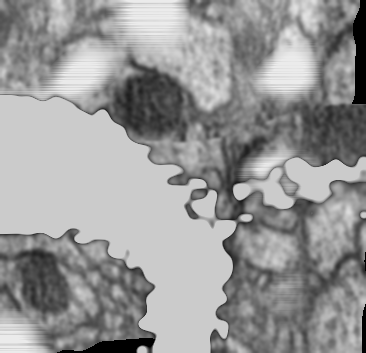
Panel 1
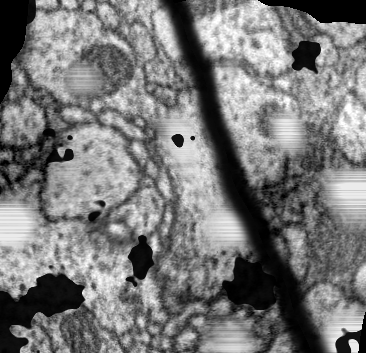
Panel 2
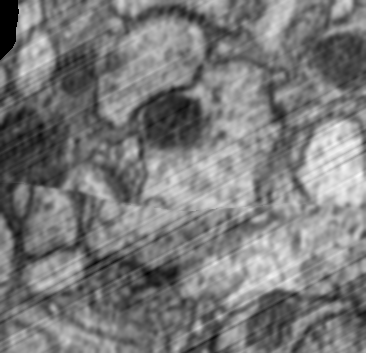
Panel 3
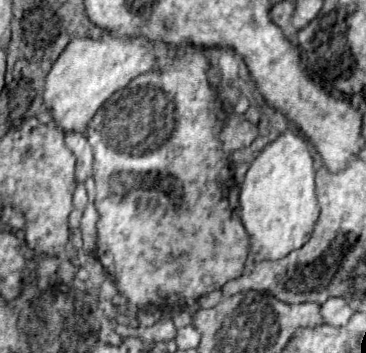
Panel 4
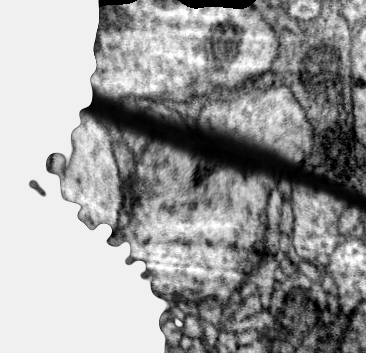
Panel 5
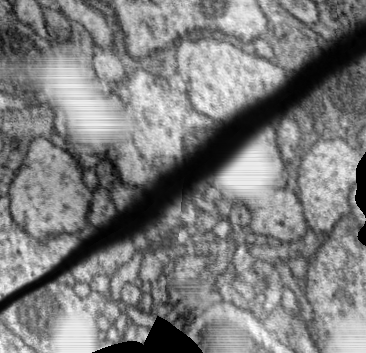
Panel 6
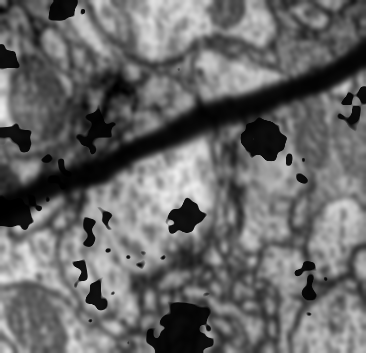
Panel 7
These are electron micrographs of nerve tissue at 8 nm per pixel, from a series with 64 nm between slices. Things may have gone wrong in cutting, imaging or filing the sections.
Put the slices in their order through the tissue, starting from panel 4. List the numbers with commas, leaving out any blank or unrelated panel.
4, 5, 7, 6, 1, 3, 2

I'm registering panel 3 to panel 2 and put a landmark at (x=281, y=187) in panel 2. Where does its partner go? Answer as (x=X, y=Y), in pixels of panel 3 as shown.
(x=97, y=123)

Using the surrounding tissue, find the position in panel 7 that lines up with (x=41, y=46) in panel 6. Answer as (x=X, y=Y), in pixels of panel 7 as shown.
(x=66, y=84)

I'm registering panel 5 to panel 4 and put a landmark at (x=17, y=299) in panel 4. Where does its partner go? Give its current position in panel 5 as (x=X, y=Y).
(x=341, y=305)

